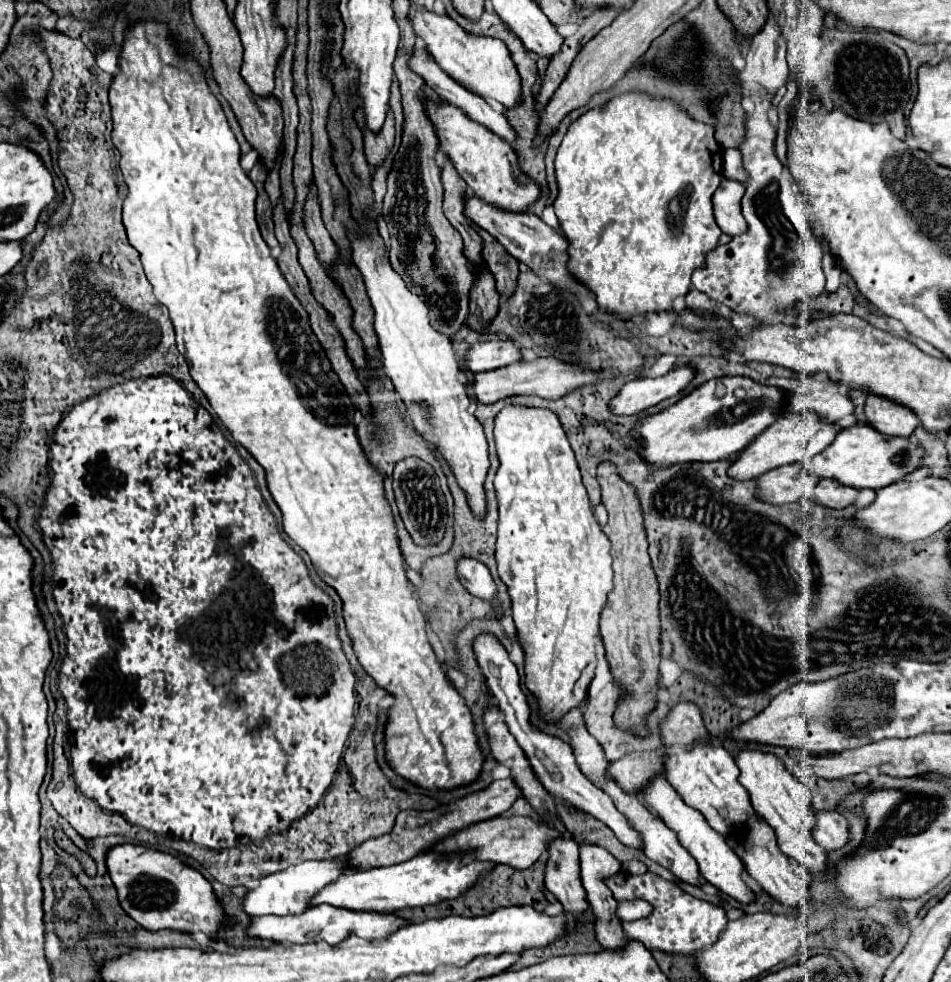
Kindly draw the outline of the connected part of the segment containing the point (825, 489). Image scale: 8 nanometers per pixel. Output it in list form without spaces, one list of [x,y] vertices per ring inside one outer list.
[[[821,479],[819,485],[815,487],[811,499],[815,499],[817,503],[831,507],[831,509],[843,509],[847,505],[851,505],[857,499],[859,491],[855,487],[849,485],[841,485],[835,479]]]

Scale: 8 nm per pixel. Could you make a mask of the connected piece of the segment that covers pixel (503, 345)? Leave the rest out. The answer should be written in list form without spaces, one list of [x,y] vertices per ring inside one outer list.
[[[493,339],[493,341],[485,341],[485,343],[475,343],[469,351],[467,351],[467,367],[475,373],[481,371],[493,371],[499,367],[505,367],[509,363],[521,361],[521,349],[515,345],[515,341],[507,339]]]

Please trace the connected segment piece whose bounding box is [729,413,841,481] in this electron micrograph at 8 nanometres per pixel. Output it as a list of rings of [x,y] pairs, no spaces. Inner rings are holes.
[[[783,413],[779,417],[779,421],[775,421],[771,427],[767,427],[745,451],[743,455],[737,457],[737,461],[729,467],[729,477],[745,481],[745,479],[753,479],[759,477],[775,467],[781,465],[789,465],[789,463],[807,463],[811,461],[817,453],[825,451],[835,435],[841,431],[839,423],[827,423],[823,421],[817,413],[803,413],[803,415],[791,415],[791,413]]]

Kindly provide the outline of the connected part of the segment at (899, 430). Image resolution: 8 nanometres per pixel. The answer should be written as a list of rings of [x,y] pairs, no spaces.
[[[867,393],[865,415],[877,431],[885,435],[903,435],[909,437],[913,429],[919,425],[915,413],[911,413],[905,405],[895,405],[895,401],[887,401],[885,397],[875,397]]]

